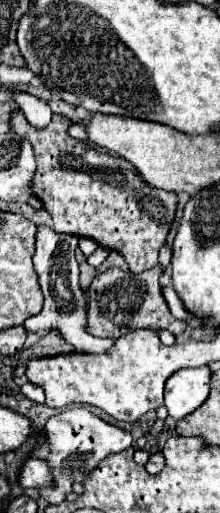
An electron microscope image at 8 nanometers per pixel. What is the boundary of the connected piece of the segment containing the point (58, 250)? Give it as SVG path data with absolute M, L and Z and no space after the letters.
M36 225L36 253L34 253L34 269L40 277L40 287L42 287L42 293L44 293L44 307L39 314L29 317L24 322L24 327L28 332L35 332L37 327L43 327L45 330L60 329L62 337L80 353L102 353L102 351L108 351L114 341L112 339L98 339L98 337L92 337L90 333L86 333L84 329L84 323L86 323L86 299L84 299L84 291L80 289L78 285L78 263L76 263L76 257L74 257L74 249L78 245L78 237L76 235L58 235L54 233L50 227L46 225Z

